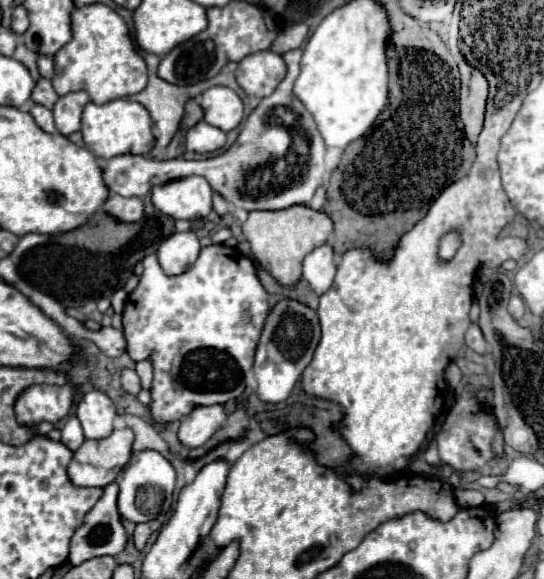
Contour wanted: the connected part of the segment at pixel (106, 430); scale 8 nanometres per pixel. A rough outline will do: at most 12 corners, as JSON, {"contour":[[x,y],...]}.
{"contour":[[100,390],[84,394],[76,412],[84,436],[114,430],[114,402]]}

